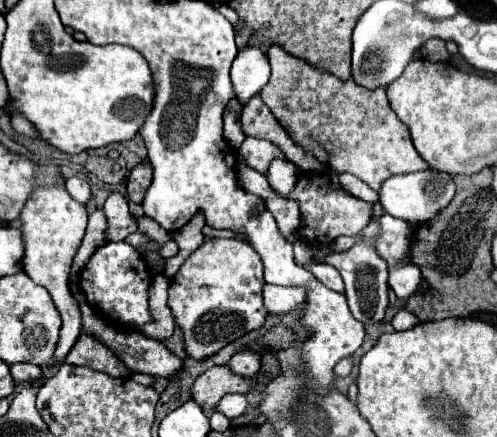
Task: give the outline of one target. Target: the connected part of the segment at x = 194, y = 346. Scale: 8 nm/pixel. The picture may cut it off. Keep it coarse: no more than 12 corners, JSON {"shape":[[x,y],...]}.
{"shape":[[205,241],[169,285],[185,353],[261,329],[263,263]]}

